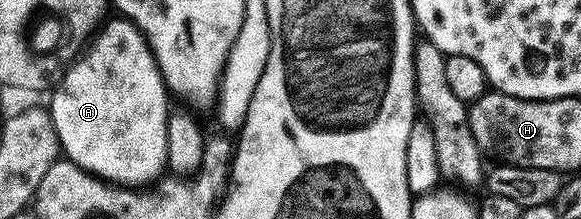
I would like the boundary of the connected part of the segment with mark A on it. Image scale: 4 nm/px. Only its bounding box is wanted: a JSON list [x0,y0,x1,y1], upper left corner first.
[48,18,172,185]

